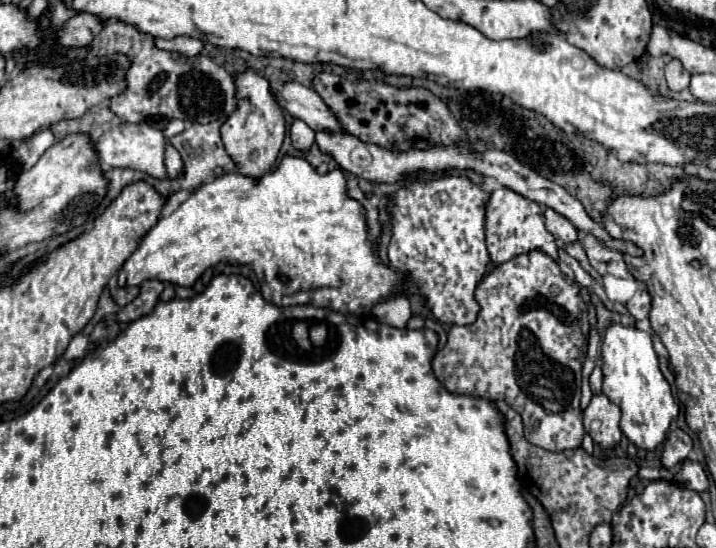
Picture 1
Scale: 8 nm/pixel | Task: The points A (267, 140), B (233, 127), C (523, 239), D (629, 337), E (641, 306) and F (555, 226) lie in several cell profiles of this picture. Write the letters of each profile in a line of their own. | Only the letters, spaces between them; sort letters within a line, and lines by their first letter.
A B
C
D
E
F

